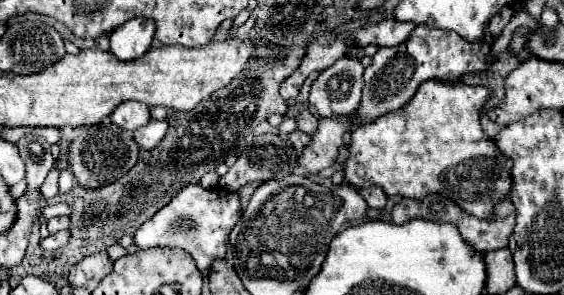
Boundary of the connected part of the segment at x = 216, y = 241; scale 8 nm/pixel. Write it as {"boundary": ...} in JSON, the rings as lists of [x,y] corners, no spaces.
{"boundary":[[[201,184],[185,186],[169,204],[165,204],[153,218],[141,224],[133,236],[135,246],[139,248],[183,248],[195,260],[199,272],[209,276],[211,264],[223,260],[227,254],[227,242],[233,224],[239,222],[241,198],[237,192],[227,192],[223,188],[205,190]]]}

